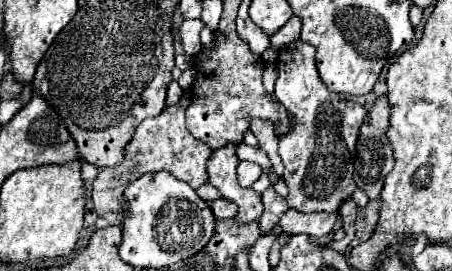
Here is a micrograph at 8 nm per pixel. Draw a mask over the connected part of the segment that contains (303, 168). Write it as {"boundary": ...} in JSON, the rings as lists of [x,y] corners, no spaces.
{"boundary":[[[297,39],[277,53],[277,71],[279,77],[275,81],[275,97],[279,103],[295,115],[295,127],[279,137],[279,155],[285,165],[283,179],[289,187],[289,197],[287,203],[291,209],[303,211],[303,213],[313,213],[313,211],[335,211],[339,205],[351,197],[355,189],[353,181],[353,159],[355,159],[355,141],[359,135],[359,127],[367,115],[367,111],[361,105],[355,105],[353,101],[347,101],[339,97],[337,93],[329,93],[323,87],[323,81],[319,79],[317,67],[315,67],[315,47]]]}

